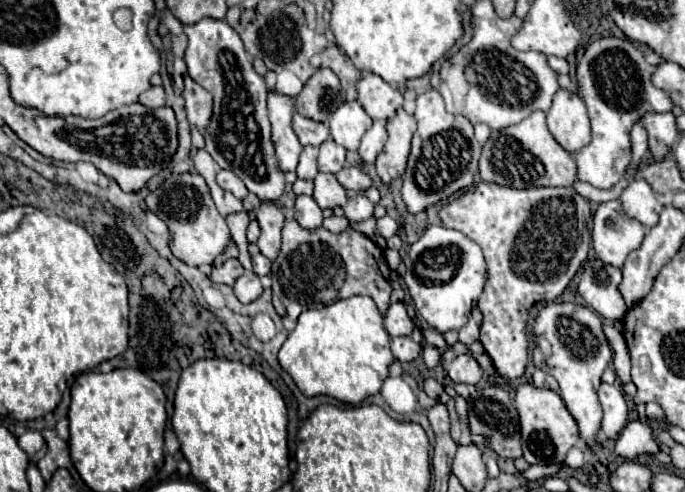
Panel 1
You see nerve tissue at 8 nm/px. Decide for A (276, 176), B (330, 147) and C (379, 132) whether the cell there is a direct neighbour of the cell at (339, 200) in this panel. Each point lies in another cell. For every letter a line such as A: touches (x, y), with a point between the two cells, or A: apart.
A: apart
B: touches (327, 172)
C: apart

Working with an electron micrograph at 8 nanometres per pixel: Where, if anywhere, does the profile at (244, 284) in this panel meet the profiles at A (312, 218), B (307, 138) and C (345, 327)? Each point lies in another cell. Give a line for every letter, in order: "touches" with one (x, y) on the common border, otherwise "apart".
A: apart
B: apart
C: apart

